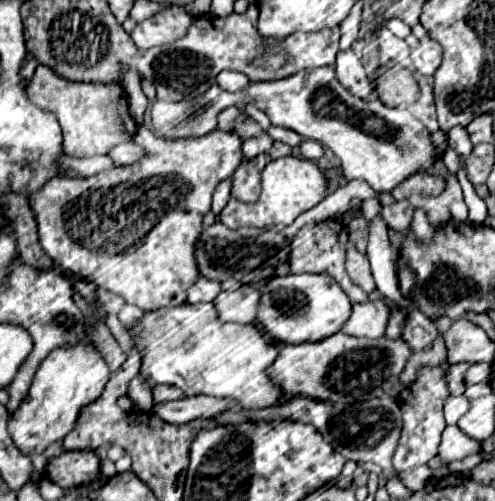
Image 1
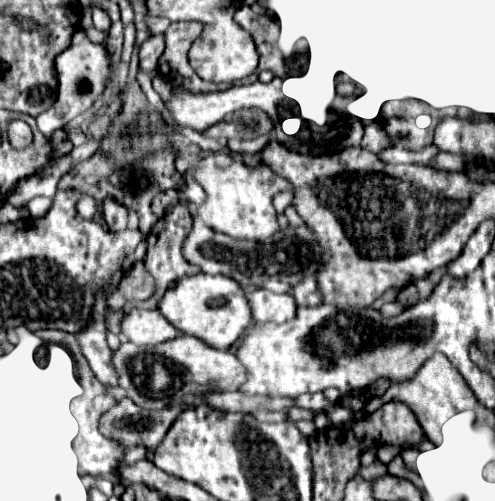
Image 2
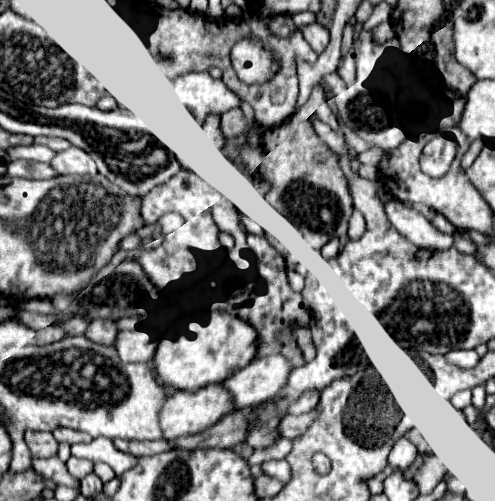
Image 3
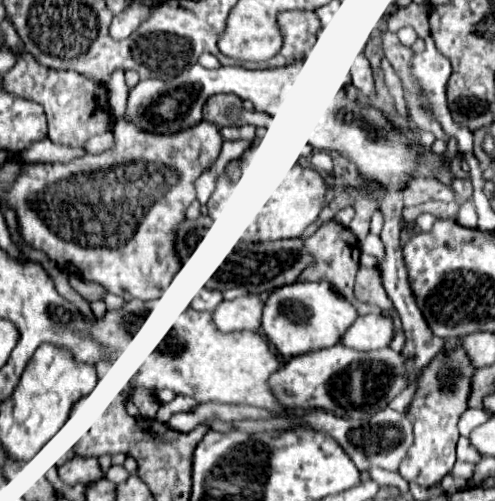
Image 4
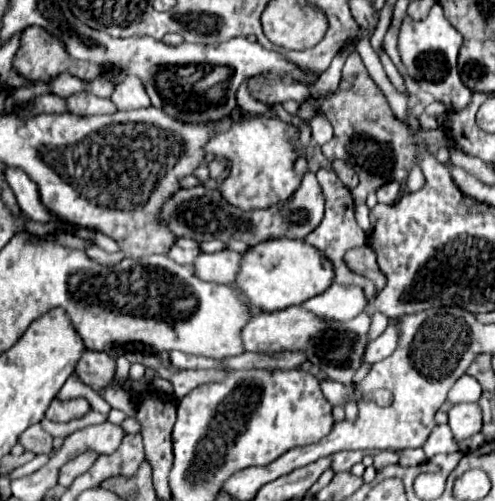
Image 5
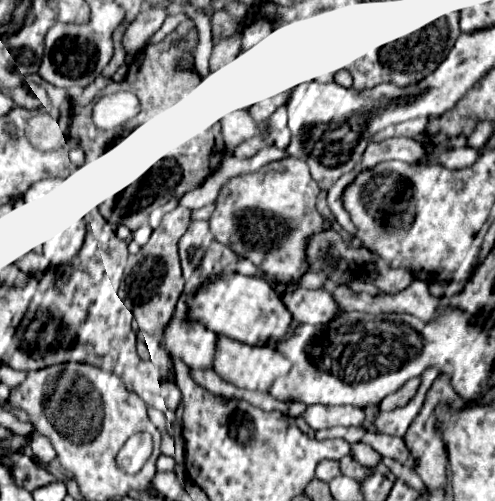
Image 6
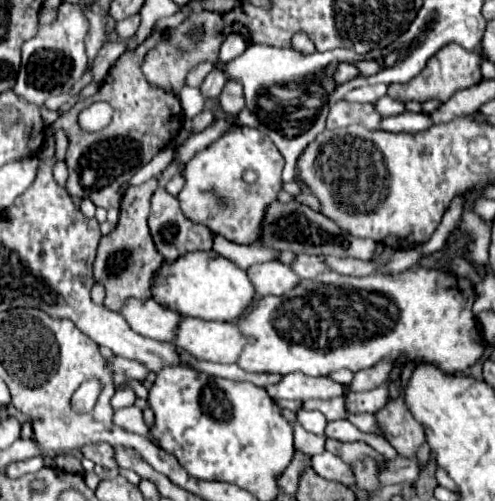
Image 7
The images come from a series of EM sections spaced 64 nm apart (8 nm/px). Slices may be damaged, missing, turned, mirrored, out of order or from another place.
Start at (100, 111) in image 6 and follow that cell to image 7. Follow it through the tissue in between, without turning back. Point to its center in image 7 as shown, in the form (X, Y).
(96, 117)

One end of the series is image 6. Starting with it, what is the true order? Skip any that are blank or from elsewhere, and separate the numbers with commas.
6, 7, 3, 5, 2, 4, 1

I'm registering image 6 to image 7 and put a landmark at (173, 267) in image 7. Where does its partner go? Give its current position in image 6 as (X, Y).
(200, 282)

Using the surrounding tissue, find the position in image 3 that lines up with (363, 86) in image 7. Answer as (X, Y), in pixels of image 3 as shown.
(55, 137)

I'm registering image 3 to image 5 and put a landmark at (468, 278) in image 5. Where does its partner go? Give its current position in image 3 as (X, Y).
(422, 320)

